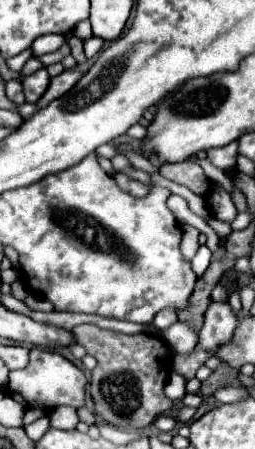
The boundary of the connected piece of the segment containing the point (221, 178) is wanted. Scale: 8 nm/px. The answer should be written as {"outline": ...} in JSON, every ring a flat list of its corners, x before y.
{"outline":[[190,156,190,160,192,160,192,162,198,162,198,164,203,168,208,179,212,182,220,184,223,188,226,188,228,192,233,191,233,181,225,174,224,171,213,166,208,159,198,160,196,156]]}

